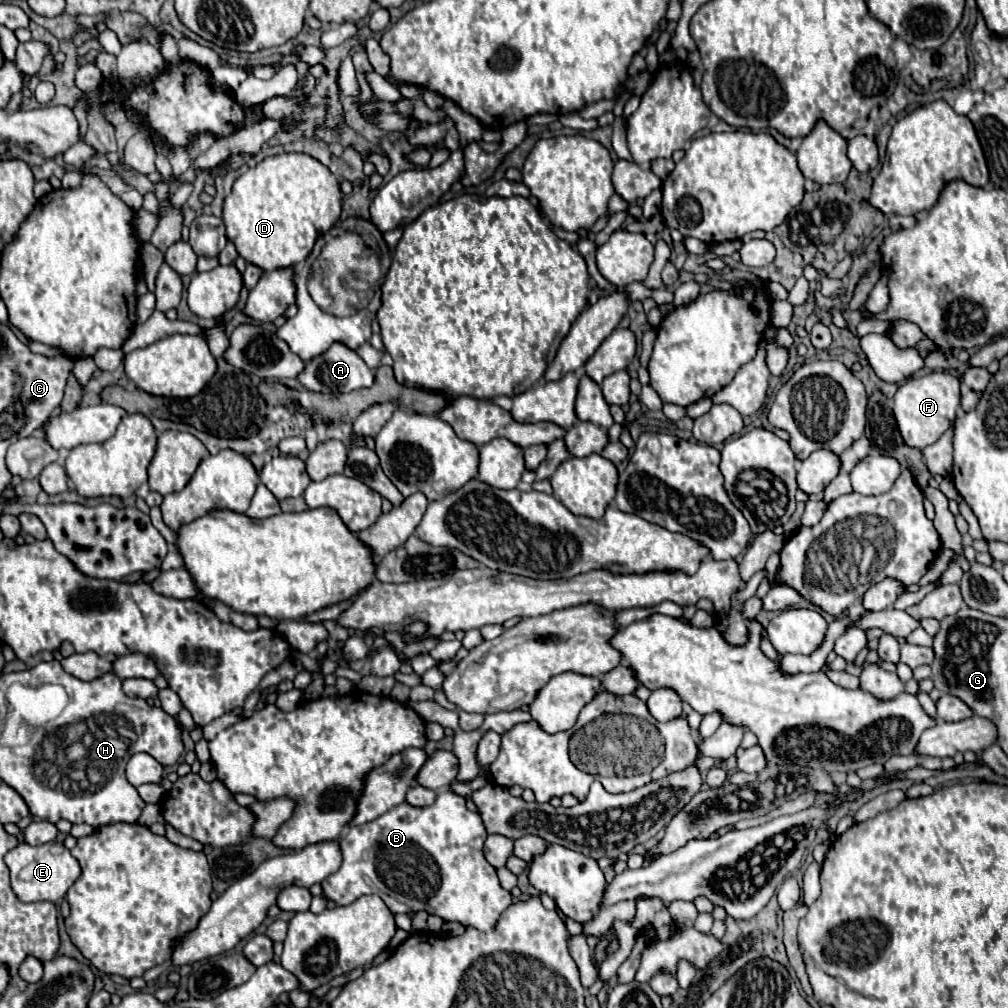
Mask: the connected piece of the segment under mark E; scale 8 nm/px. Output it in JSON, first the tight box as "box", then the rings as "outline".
{"box":[5,842,81,902],"outline":[[[23,842],[17,848],[13,848],[5,856],[5,860],[11,870],[11,888],[17,894],[17,898],[23,902],[39,902],[39,900],[57,902],[65,898],[67,890],[81,876],[79,862],[71,856],[71,852],[61,842],[49,842],[43,846],[29,846]]]}

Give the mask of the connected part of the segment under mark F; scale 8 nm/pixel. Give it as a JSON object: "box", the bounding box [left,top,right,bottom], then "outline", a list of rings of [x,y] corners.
{"box":[893,372,959,450],"outline":[[[931,372],[921,378],[911,378],[899,386],[895,394],[893,414],[897,428],[907,446],[923,450],[935,444],[955,422],[955,412],[959,408],[959,378],[947,372]]]}

